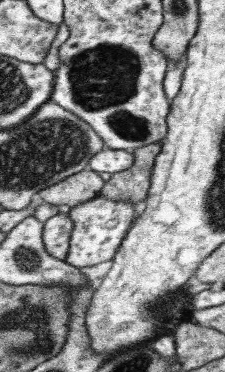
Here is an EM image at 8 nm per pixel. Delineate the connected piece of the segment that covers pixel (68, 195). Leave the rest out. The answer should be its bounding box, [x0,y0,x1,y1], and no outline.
[35,169,104,207]

